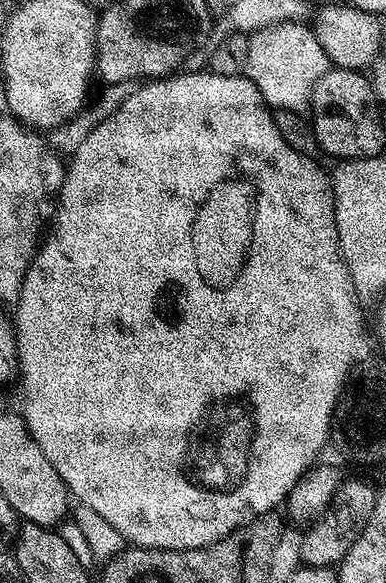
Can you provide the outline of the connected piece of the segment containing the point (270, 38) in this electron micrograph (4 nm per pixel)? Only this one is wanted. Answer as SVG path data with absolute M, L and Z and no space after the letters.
M280 21L249 37L247 67L244 76L259 87L263 99L273 109L290 109L296 113L308 110L313 100L313 88L331 68L319 39L312 28L301 21Z

